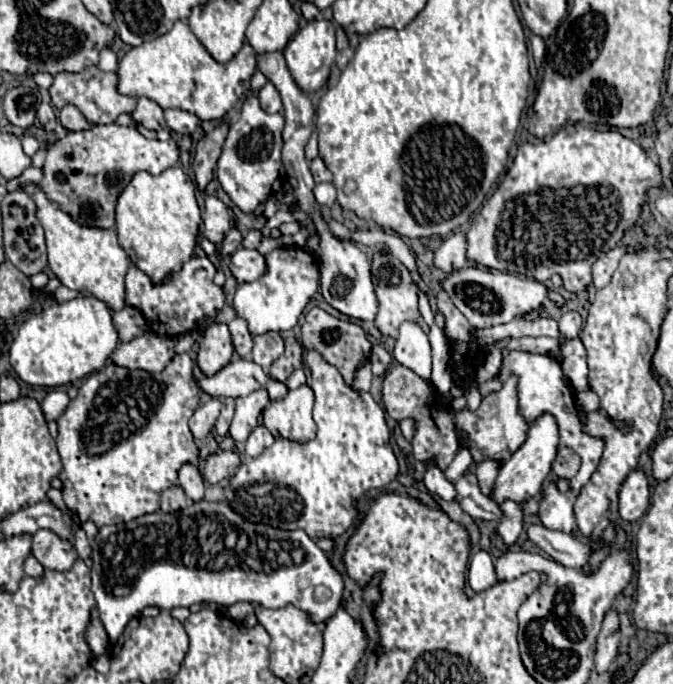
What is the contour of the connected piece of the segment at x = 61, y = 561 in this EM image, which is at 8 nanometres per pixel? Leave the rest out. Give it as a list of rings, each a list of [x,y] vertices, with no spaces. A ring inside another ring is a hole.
[[[38,529],[32,537],[32,555],[46,567],[54,571],[72,569],[78,553],[74,545],[66,539],[60,539],[50,529]]]

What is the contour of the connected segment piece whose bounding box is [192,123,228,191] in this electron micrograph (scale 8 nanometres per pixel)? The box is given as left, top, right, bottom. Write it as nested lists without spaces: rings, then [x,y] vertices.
[[[220,123],[214,131],[210,131],[208,135],[204,135],[196,143],[192,169],[194,169],[194,175],[196,175],[200,191],[204,191],[206,185],[210,183],[210,179],[212,179],[212,169],[214,169],[218,157],[220,157],[226,133],[228,133],[228,123]]]

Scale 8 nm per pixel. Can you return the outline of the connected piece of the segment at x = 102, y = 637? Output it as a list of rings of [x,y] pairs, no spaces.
[[[98,615],[90,617],[90,625],[86,631],[86,643],[90,645],[92,655],[104,655],[106,653],[106,645],[108,645],[108,635],[102,627],[102,621],[98,619]]]

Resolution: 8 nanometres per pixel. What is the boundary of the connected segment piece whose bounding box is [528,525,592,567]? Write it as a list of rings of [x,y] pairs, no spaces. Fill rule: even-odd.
[[[532,525],[528,529],[528,539],[542,547],[554,561],[566,567],[586,567],[592,547],[568,533],[546,529],[544,525]]]

